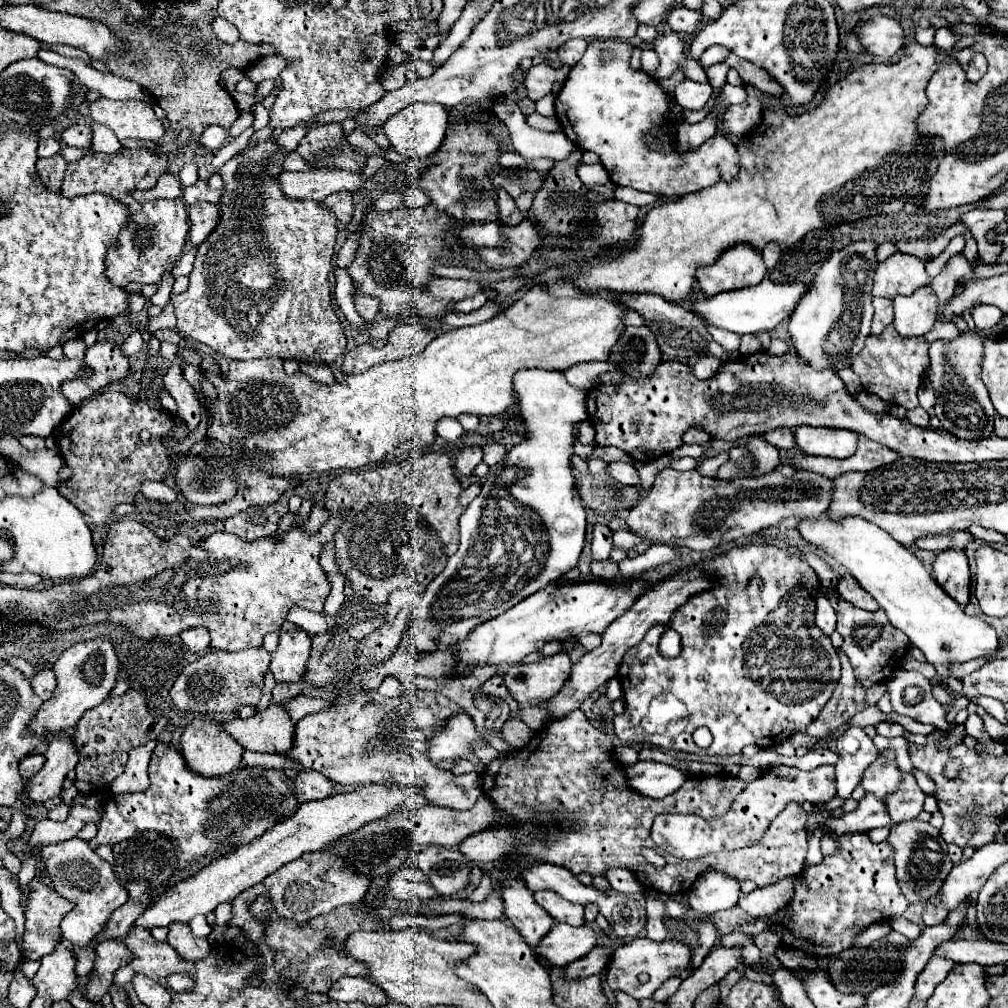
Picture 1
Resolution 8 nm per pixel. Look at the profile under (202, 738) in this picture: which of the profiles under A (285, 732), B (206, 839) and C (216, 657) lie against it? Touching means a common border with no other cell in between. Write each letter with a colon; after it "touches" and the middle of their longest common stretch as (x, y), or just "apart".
A: touches (232, 735)
B: touches (201, 773)
C: touches (207, 715)

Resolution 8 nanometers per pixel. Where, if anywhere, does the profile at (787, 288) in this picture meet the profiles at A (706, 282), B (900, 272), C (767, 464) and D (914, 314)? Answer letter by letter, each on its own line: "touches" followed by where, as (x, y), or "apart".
A: touches (736, 289)
B: apart
C: apart
D: apart

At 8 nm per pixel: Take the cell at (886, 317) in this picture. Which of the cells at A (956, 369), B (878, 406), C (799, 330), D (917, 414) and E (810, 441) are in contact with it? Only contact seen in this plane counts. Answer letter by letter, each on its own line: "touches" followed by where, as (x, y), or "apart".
A: apart
B: apart
C: touches (872, 315)
D: apart
E: apart

